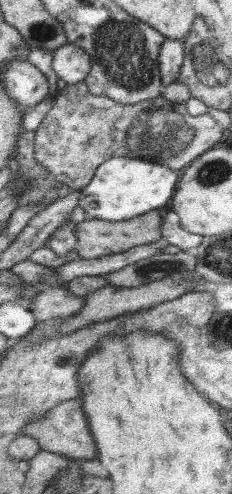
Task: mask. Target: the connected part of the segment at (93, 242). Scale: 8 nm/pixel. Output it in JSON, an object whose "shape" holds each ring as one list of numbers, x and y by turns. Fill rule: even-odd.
{"shape":[[165,210,149,211,134,219,121,222,103,222,97,219,87,219,75,227,78,245,75,251,82,259,97,259,105,255,123,254,136,246,152,245,163,241,160,227,164,219]]}

